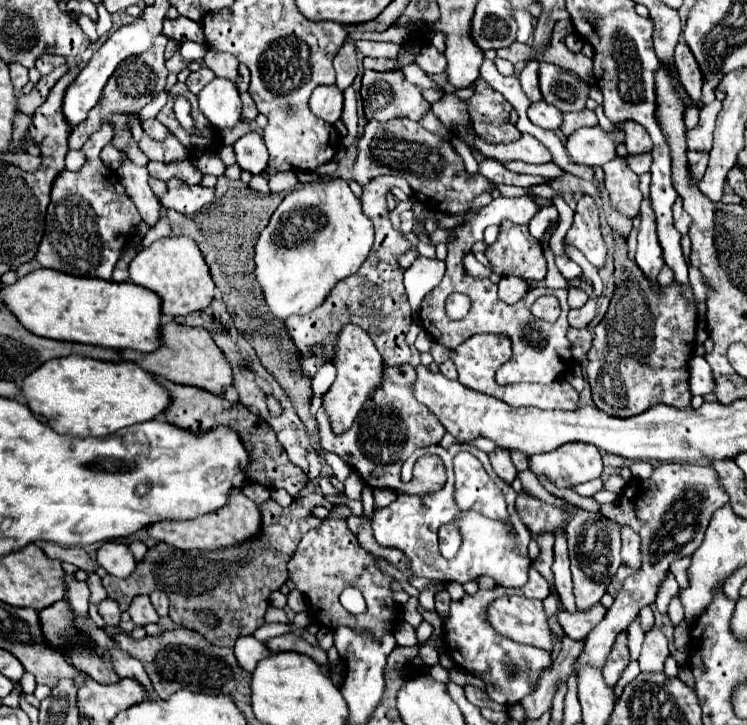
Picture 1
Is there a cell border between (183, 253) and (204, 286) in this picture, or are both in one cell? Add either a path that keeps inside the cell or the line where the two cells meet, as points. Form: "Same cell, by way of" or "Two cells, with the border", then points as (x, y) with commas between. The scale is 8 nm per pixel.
Same cell, by way of (195, 271)

